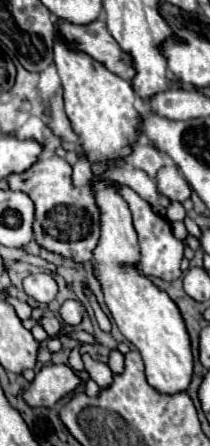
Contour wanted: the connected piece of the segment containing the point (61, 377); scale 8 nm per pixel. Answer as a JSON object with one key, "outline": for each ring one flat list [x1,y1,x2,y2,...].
{"outline":[[50,364,36,374,36,380,24,392,24,400,30,406,54,406,58,400,72,396,80,386,80,374,68,364]]}

